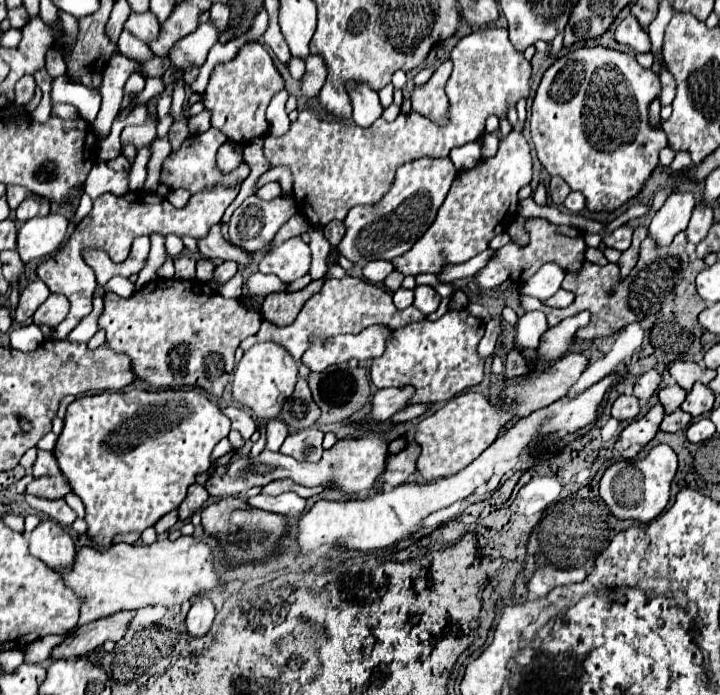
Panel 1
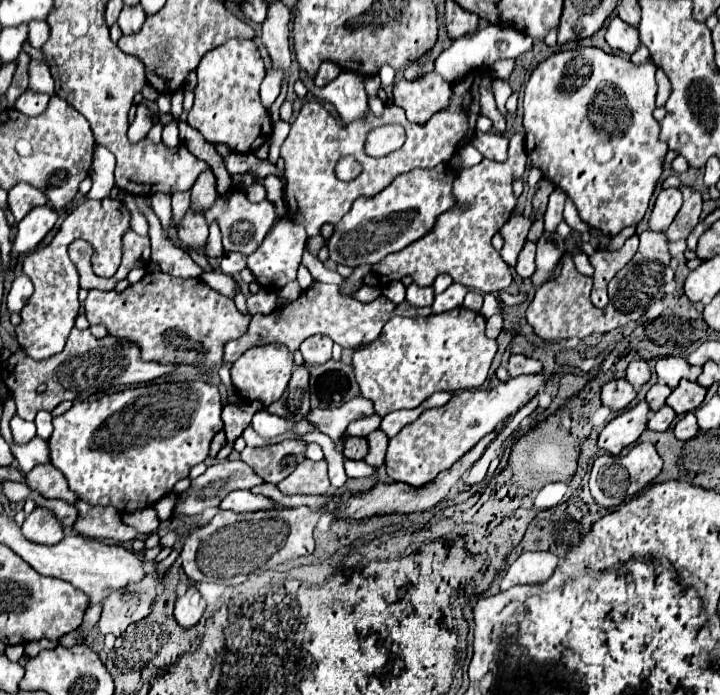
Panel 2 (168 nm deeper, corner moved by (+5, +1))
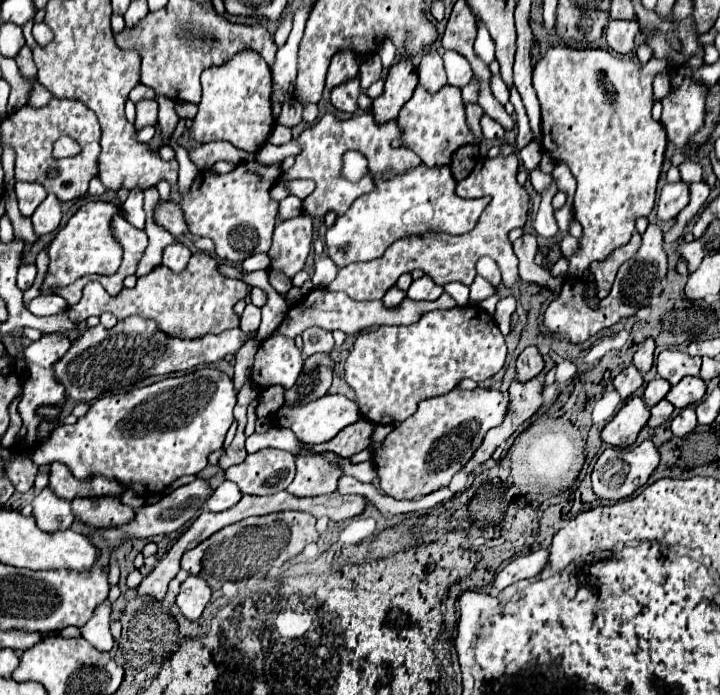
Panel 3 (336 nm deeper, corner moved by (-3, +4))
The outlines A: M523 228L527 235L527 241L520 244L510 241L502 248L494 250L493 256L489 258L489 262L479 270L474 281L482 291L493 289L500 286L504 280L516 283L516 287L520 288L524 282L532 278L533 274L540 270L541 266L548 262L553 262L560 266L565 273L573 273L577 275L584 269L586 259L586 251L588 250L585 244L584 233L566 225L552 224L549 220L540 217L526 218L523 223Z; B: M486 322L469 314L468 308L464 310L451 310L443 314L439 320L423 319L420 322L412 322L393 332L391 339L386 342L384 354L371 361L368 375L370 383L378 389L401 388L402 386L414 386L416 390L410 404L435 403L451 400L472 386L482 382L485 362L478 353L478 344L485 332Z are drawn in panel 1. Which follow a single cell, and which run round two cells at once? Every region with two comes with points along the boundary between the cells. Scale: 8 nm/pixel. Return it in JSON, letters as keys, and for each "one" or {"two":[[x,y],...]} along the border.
{"A":"one","B":"one"}

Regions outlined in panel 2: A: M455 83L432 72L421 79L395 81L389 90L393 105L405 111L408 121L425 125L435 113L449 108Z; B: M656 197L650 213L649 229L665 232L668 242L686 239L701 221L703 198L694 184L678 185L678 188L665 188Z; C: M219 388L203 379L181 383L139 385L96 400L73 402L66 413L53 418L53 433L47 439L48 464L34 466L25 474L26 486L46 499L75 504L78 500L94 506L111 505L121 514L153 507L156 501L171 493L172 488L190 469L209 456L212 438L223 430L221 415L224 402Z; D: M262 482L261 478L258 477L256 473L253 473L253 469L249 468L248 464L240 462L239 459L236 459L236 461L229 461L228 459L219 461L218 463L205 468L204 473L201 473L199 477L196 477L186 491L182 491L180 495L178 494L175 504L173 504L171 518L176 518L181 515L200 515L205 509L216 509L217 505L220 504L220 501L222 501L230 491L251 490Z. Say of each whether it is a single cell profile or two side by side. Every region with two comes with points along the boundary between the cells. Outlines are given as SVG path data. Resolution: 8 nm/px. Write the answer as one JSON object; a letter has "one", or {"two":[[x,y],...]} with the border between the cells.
{"A":"one","B":{"two":[[678,188],[682,195],[682,203],[665,231]]},"C":{"two":[[49,462],[61,473],[68,487],[79,499]]},"D":"one"}

